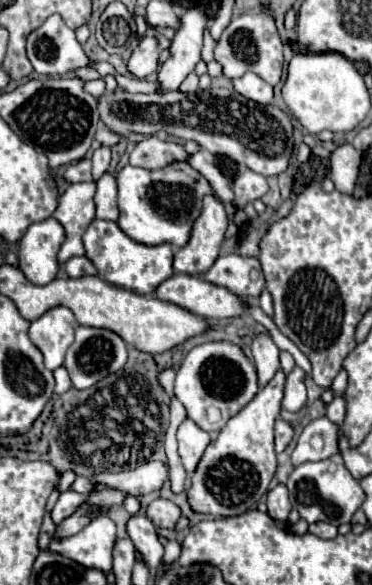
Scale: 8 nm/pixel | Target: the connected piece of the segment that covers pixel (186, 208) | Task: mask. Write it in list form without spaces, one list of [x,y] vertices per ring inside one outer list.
[[[177,161],[157,171],[125,165],[121,171],[115,173],[115,179],[119,187],[117,225],[133,241],[143,245],[171,243],[175,247],[183,247],[189,239],[191,225],[201,211],[201,199],[207,193],[213,193],[207,179],[199,171],[195,171],[187,161]]]

